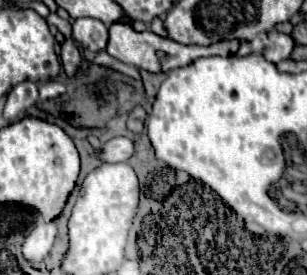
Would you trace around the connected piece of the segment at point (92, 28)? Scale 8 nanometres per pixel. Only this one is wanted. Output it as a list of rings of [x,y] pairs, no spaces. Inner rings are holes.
[[[82,17],[72,23],[74,39],[88,51],[104,51],[108,43],[108,27],[100,23],[100,19]],[[98,33],[98,39],[92,39],[92,35]]]

